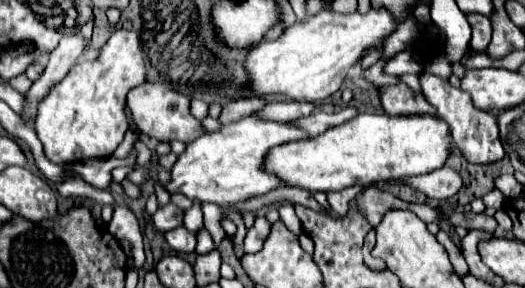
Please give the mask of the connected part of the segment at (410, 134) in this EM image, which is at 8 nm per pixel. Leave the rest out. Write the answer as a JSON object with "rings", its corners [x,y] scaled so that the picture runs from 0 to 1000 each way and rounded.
{"rings":[[[690,392],[678,413],[651,427],[644,441],[625,448],[617,469],[583,483],[583,490],[556,490],[545,503],[530,503],[510,531],[507,587],[526,601],[556,649],[575,649],[583,663],[648,663],[670,642],[709,642],[735,622],[773,615],[773,608],[808,608],[846,580],[850,552],[861,524],[861,476],[857,441],[846,413],[827,399],[705,399]]]}

